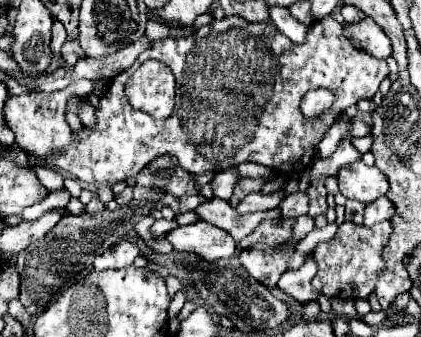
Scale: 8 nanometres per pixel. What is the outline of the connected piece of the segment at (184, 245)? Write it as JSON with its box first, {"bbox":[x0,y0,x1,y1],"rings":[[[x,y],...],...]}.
{"bbox":[166,219,236,259],"rings":[[[202,219],[194,225],[176,227],[172,233],[168,233],[166,239],[176,251],[200,253],[204,257],[212,255],[210,259],[236,253],[236,241],[232,239],[232,235]]]}

